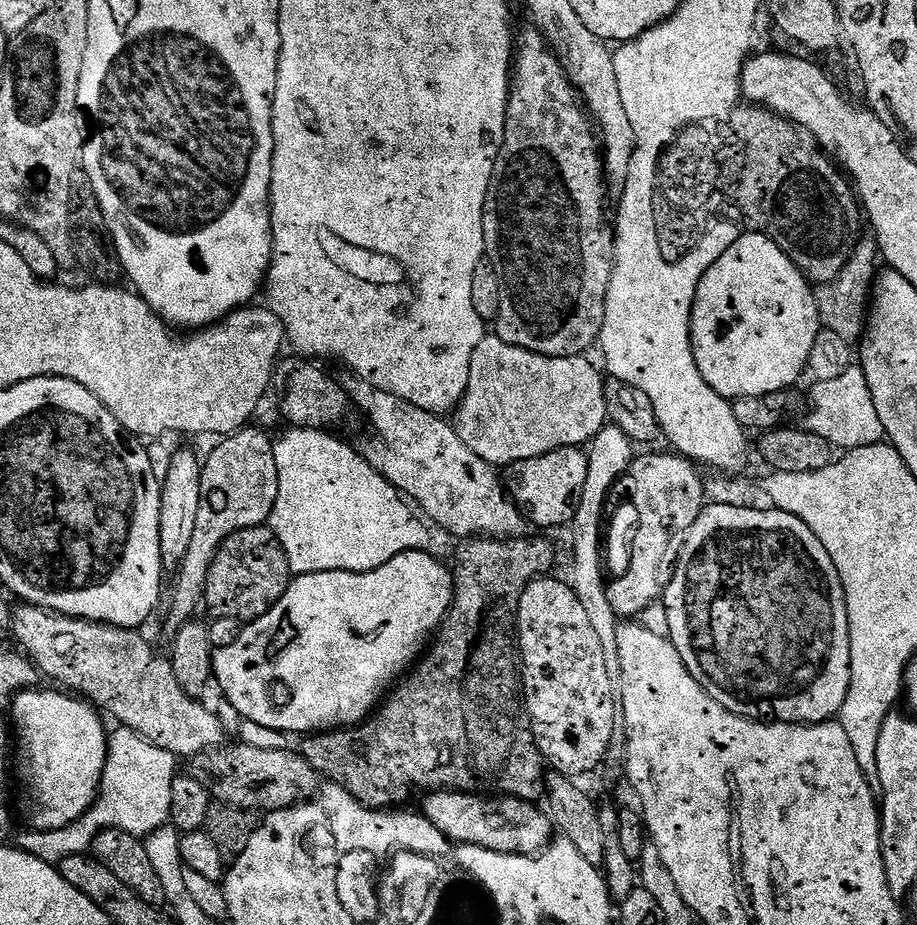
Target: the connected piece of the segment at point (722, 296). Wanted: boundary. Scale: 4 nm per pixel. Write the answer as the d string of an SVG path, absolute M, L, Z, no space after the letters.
M760 232L746 233L738 238L734 242L734 246L730 246L730 250L726 250L726 254L722 254L722 258L718 258L718 262L714 262L714 266L710 266L710 270L706 270L706 274L696 291L694 306L692 307L692 349L694 350L694 362L698 362L698 370L702 370L702 378L706 378L706 382L710 382L710 386L715 392L729 402L791 389L791 384L798 383L800 375L805 375L808 359L810 358L810 350L814 350L814 338L818 338L821 330L822 325L813 285L808 277L801 272L799 266L769 236L764 236Z

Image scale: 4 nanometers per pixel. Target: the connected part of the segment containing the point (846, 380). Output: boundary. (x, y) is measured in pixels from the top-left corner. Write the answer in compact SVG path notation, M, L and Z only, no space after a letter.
M859 366L846 370L842 378L830 378L830 382L816 382L811 386L812 404L816 409L806 421L809 432L826 438L826 442L830 442L836 450L874 446L885 439L882 418L878 418L870 386L866 386L866 374Z

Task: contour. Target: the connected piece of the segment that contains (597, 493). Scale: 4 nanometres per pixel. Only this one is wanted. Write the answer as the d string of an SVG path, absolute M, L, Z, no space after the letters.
M605 426L595 438L590 441L588 454L588 473L586 474L586 490L582 490L582 502L573 518L572 531L572 576L570 583L576 589L578 602L586 609L586 614L598 633L598 642L602 642L602 654L606 654L606 670L612 677L619 677L618 662L618 617L610 606L608 584L606 583L606 560L602 555L602 536L600 540L600 515L604 512L604 503L608 500L608 491L616 484L620 475L631 469L634 459L634 445L622 430Z

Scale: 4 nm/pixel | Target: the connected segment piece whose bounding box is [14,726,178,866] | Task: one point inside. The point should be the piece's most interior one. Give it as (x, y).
(134, 795)

